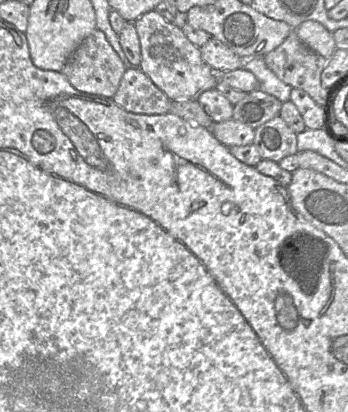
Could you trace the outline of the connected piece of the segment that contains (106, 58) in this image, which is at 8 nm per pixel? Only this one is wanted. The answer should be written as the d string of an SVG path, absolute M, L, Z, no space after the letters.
M95 29L68 58L61 72L80 92L86 95L113 98L126 70L127 67L110 45L105 34Z

